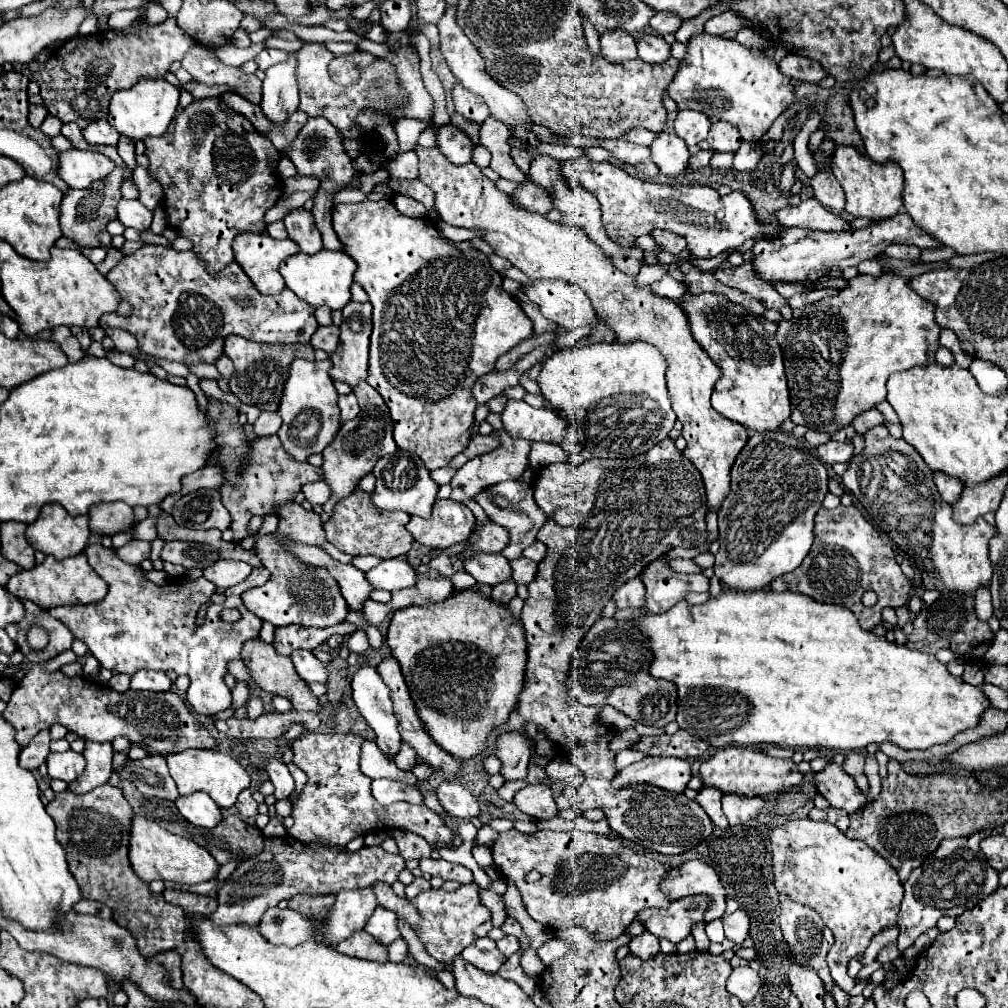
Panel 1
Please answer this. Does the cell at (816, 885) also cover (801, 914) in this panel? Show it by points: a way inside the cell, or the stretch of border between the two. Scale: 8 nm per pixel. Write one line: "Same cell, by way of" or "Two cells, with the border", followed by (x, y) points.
Two cells, with the border (778, 892), (787, 894), (793, 901), (801, 905), (812, 907), (821, 916), (824, 924), (833, 932), (834, 943), (827, 955), (826, 962), (834, 984)

